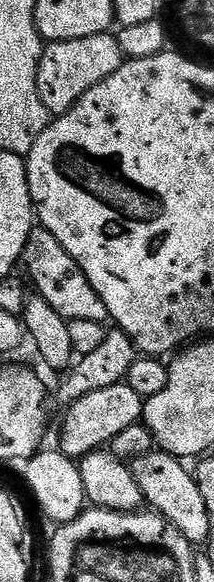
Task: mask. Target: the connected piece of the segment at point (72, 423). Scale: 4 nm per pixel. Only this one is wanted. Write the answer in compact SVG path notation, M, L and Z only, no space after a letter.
M122 381L114 386L89 393L66 408L61 425L58 450L62 455L77 461L91 452L108 446L115 437L132 430L143 416L145 399Z

